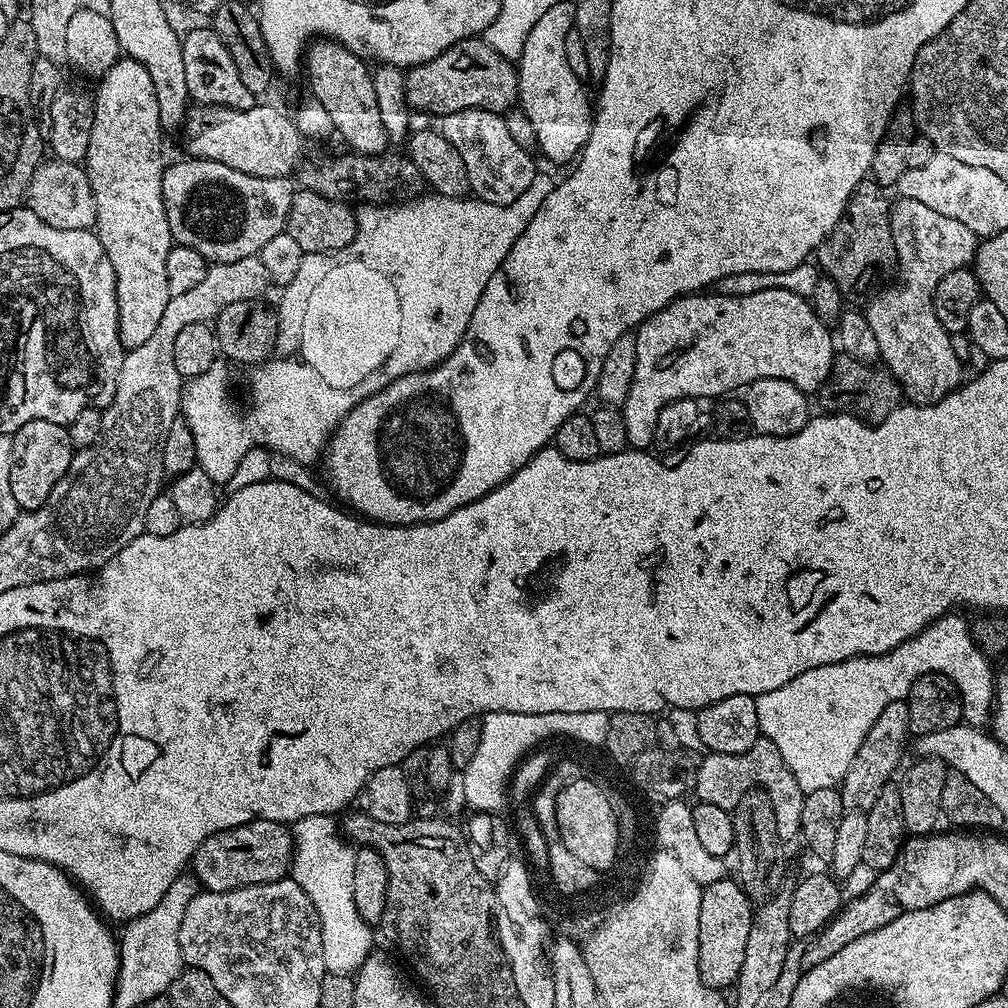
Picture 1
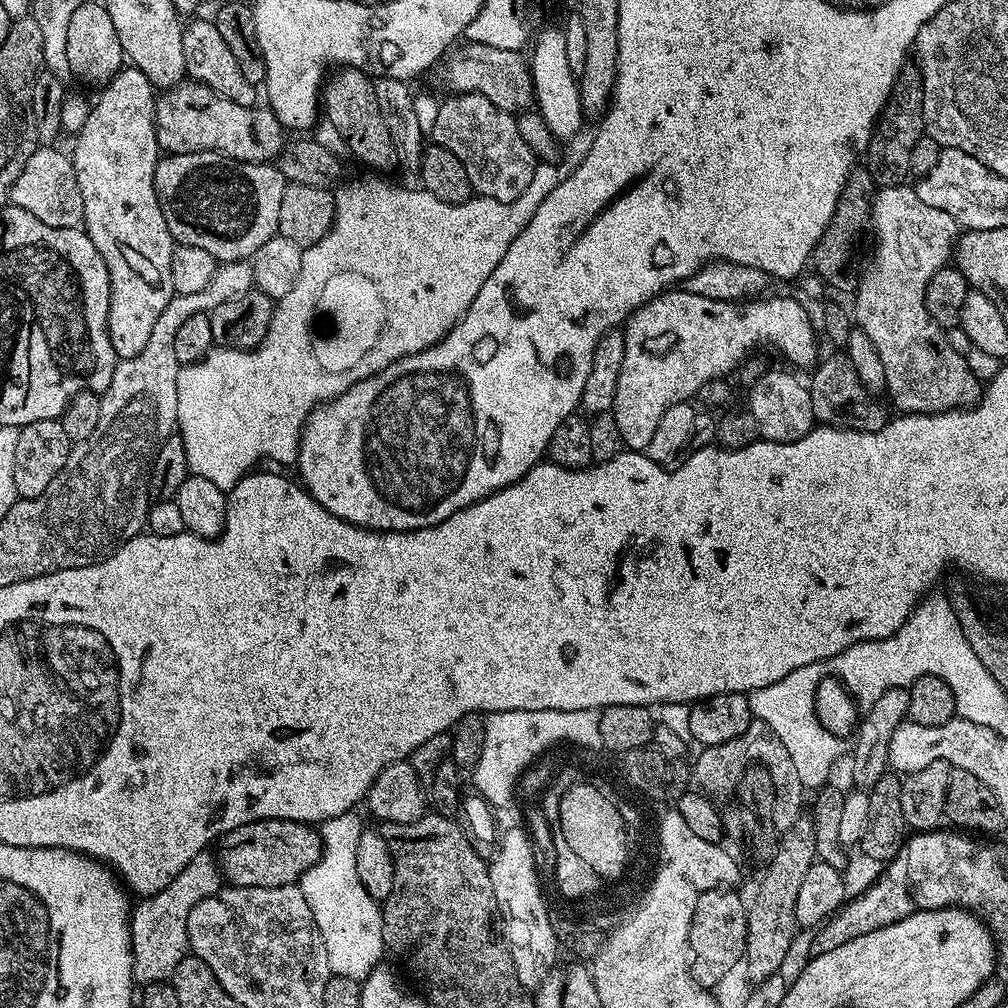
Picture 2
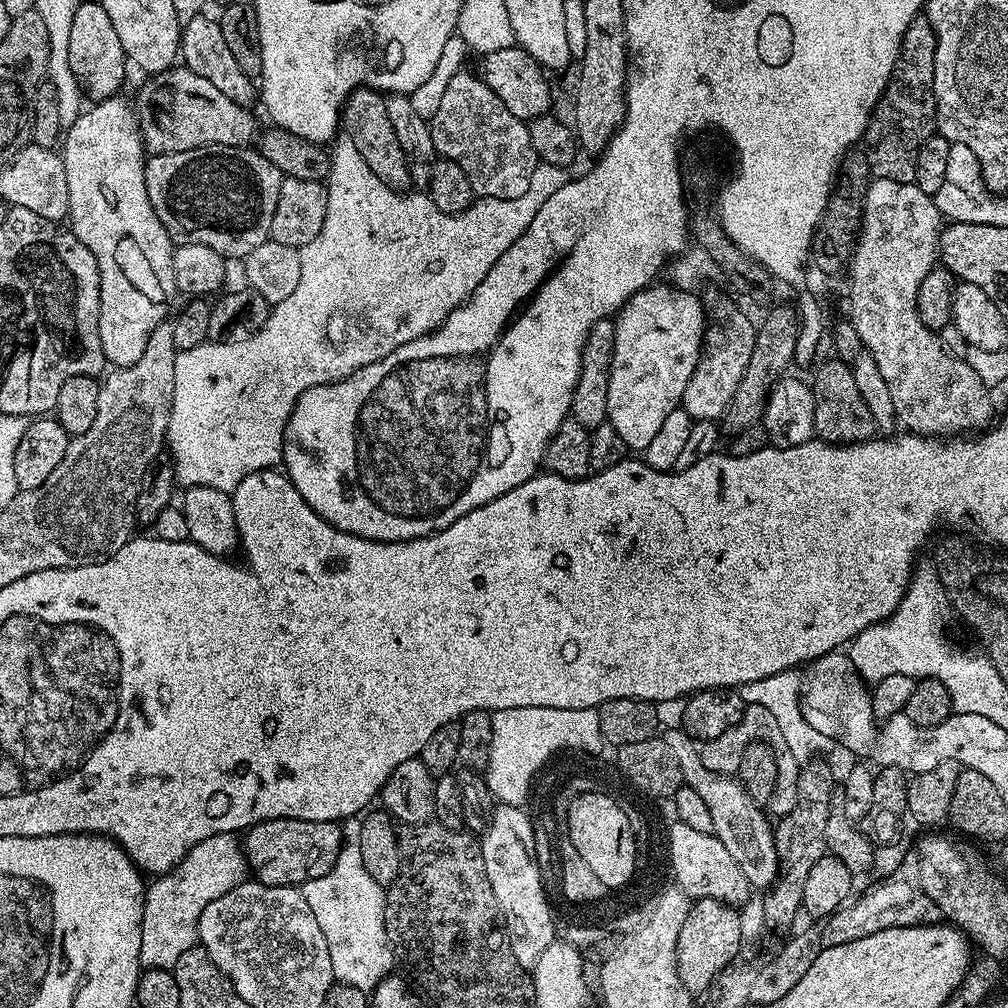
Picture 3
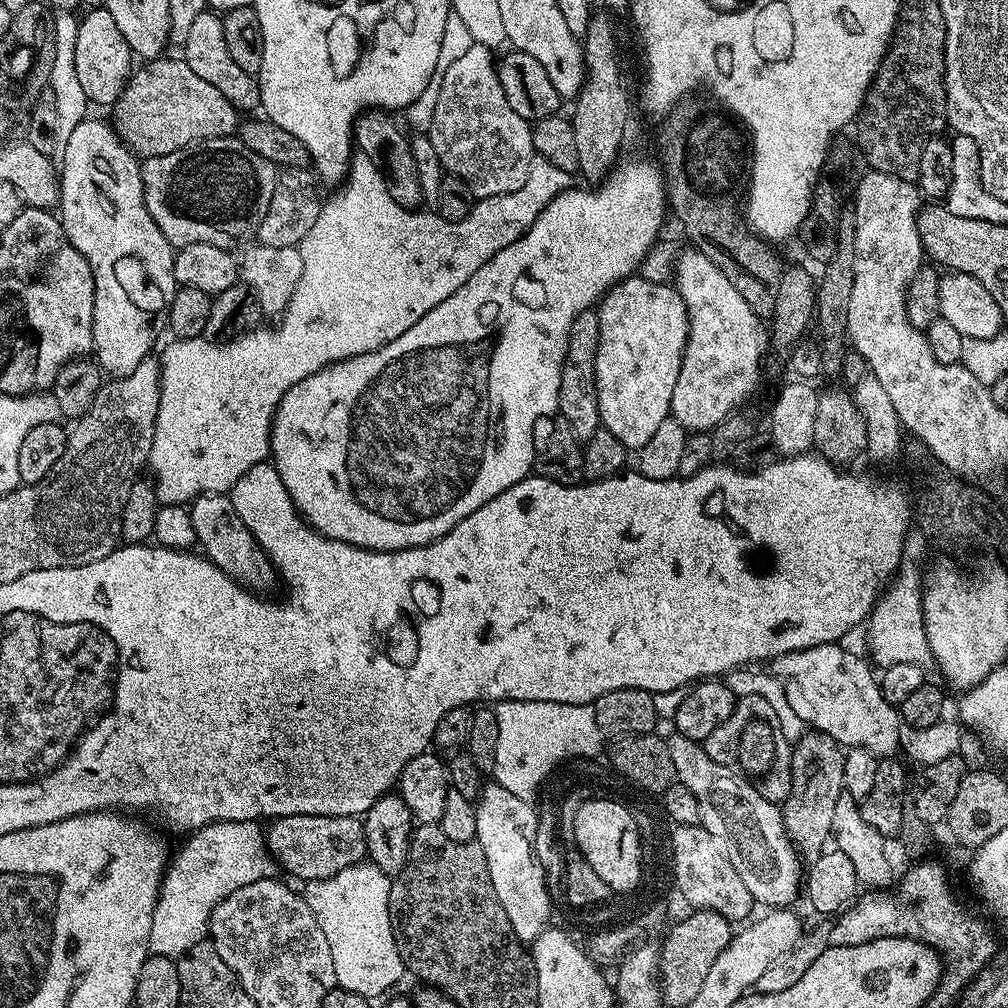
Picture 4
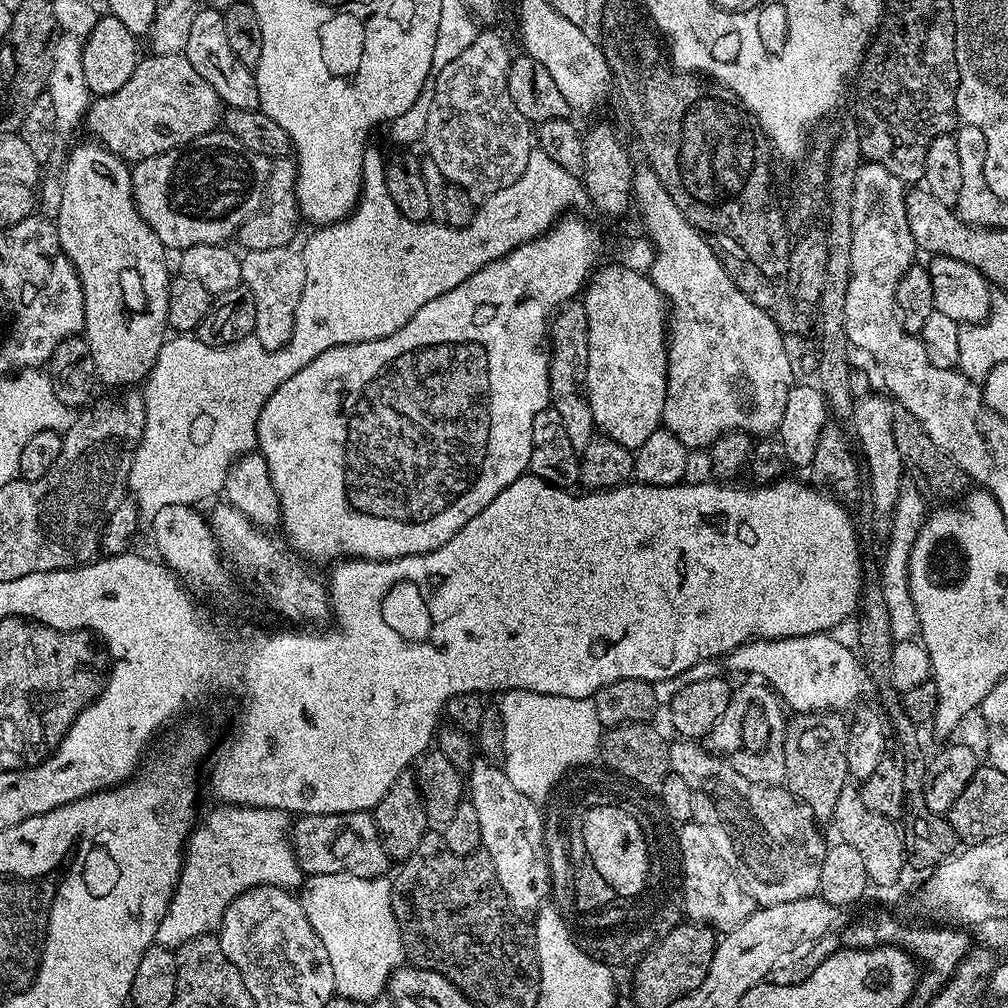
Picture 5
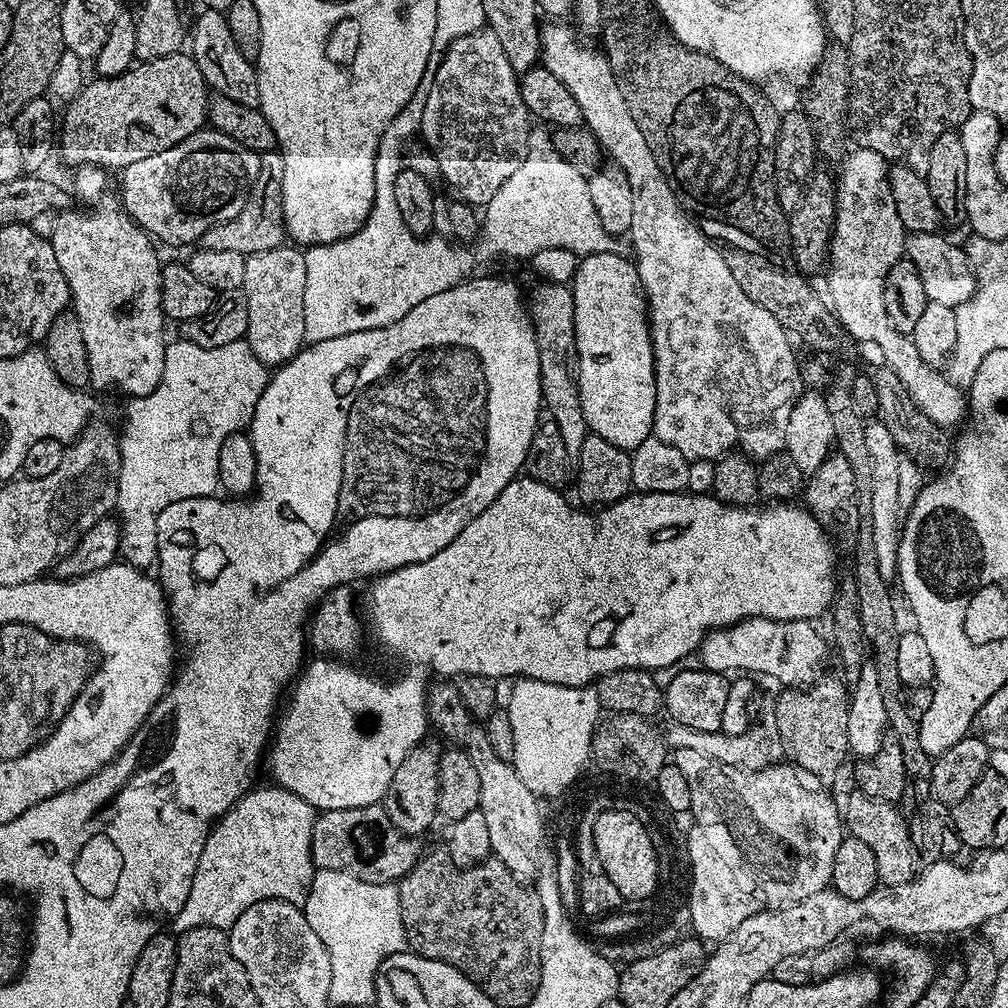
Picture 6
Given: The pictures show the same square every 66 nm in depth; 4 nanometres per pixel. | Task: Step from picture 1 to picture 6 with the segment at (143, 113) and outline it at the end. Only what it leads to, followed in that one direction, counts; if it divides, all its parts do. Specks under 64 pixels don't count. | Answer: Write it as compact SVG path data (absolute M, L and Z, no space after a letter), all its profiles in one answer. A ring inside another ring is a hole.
M80 166L75 169L74 188L76 184L77 194L89 204L89 208L85 212L61 211L56 217L50 239L58 258L58 266L62 266L62 274L66 274L66 282L72 295L71 311L76 313L82 326L86 358L90 358L91 387L96 387L97 393L121 392L124 398L135 398L153 392L160 385L164 369L166 317L162 310L160 289L162 260L156 257L157 245L153 237L138 227L124 211L119 195L113 191L113 181L111 184L108 176L105 169L95 166Z

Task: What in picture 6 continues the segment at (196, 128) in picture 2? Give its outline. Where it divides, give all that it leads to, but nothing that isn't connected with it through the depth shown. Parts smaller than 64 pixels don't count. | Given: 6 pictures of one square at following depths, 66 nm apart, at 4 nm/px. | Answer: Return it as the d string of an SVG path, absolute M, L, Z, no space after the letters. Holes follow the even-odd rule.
M181 50L174 54L159 56L153 60L145 60L129 68L128 71L118 74L116 77L100 76L96 80L85 83L75 97L67 101L65 112L62 112L62 119L58 124L58 155L69 166L95 166L105 170L123 170L130 166L130 162L139 162L141 158L150 158L150 154L158 154L186 138L190 134L201 131L205 127L208 118L208 102L210 99L210 89L208 84L202 78L202 70L192 61L191 55L187 51Z

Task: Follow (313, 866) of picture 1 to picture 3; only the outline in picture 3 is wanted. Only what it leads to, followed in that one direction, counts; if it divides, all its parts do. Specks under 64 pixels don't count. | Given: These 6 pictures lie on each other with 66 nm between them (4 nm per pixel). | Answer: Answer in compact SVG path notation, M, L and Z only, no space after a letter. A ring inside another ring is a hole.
M345 843L331 870L322 874L322 878L306 881L302 885L302 891L314 918L318 918L318 926L322 926L322 934L326 934L326 946L330 950L333 977L341 984L358 986L358 990L371 993L372 989L378 987L384 981L385 976L393 971L392 964L397 963L397 958L386 934L386 922L384 921L386 888L385 885L374 882L374 878L370 878L362 862L359 843Z

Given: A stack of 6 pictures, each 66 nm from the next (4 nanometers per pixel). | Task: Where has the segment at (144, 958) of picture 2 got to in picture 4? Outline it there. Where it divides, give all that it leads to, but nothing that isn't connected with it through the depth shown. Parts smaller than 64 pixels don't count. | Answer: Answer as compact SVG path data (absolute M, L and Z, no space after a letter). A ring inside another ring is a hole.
M255 820L214 822L202 826L185 839L188 841L171 857L164 874L164 882L160 885L160 897L156 903L154 918L150 922L148 951L151 955L179 958L186 954L190 946L198 946L198 942L202 942L208 936L208 923L218 902L234 894L234 890L250 886L250 882L267 880L277 875L278 868L269 853L265 829L260 827Z

